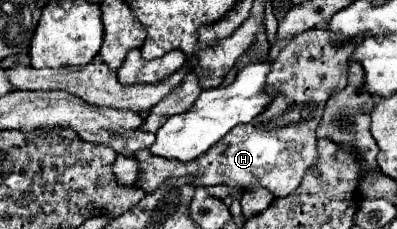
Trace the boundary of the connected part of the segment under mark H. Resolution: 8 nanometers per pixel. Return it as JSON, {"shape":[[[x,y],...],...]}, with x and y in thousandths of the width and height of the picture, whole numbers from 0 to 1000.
{"shape":[[[771,131],[751,157],[741,157],[700,236],[700,253],[685,271],[685,332],[675,332],[675,349],[685,349],[685,367],[705,367],[705,384],[715,384],[715,437],[690,437],[685,472],[675,472],[675,489],[665,489],[665,507],[650,507],[645,524],[635,524],[635,541],[610,541],[605,559],[584,559],[584,576],[574,576],[574,594],[564,594],[564,611],[554,611],[554,629],[544,629],[544,646],[534,646],[534,664],[524,664],[524,681],[504,681],[504,699],[489,699],[484,716],[433,716],[433,699],[403,699],[403,681],[388,681],[378,664],[378,646],[363,646],[353,664],[338,672],[338,690],[348,699],[348,777],[343,803],[368,838],[383,847],[408,795],[418,795],[418,777],[458,777],[458,769],[484,769],[479,803],[484,812],[544,812],[544,803],[569,803],[599,830],[615,830],[625,812],[670,812],[690,856],[725,856],[736,847],[766,760],[796,716],[801,699],[801,664],[796,664],[796,550],[811,515],[811,472],[821,454],[821,437],[841,410],[856,402],[872,376],[872,332],[877,332],[877,297],[866,297],[866,262],[877,253],[877,227],[887,227],[887,192],[856,192],[856,210],[846,210],[846,192],[836,192],[836,157],[826,157],[826,140],[816,131]]]}

